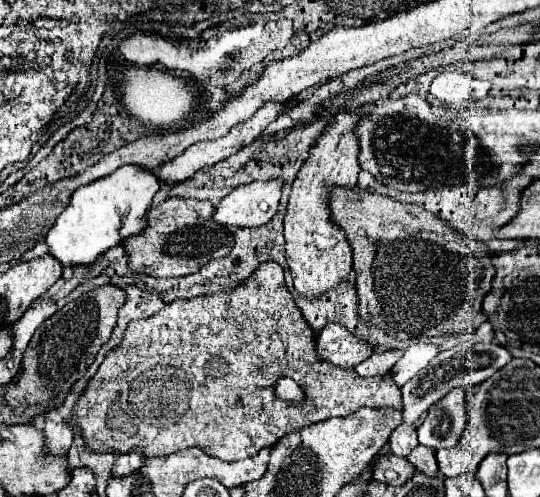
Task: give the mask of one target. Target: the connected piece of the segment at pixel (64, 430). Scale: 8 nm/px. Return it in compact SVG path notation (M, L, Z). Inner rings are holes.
M51 420L45 422L45 438L47 438L47 448L51 454L63 454L69 450L73 442L73 428L67 422L55 424Z

